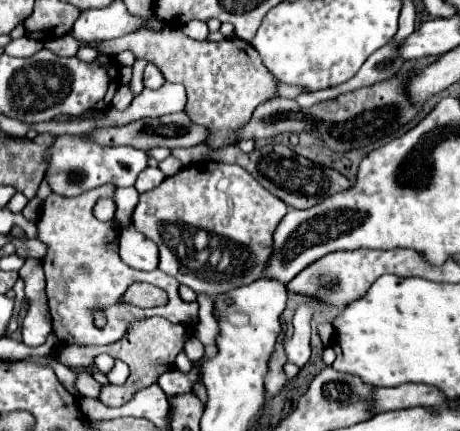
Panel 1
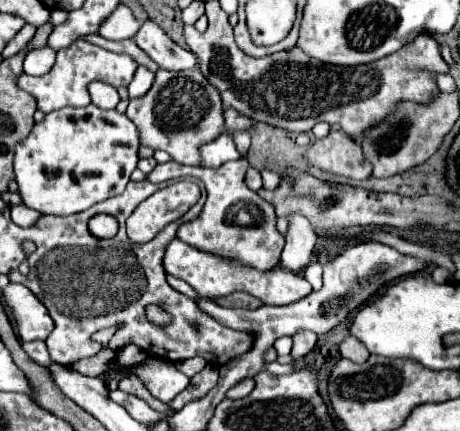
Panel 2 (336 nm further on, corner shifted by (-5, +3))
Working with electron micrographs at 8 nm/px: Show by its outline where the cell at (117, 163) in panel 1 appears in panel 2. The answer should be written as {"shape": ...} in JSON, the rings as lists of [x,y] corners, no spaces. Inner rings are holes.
{"shape":[[[94,104],[84,108],[62,108],[46,114],[46,118],[32,128],[26,140],[16,146],[14,174],[20,188],[20,196],[26,206],[38,210],[40,214],[70,216],[82,212],[96,202],[118,196],[124,192],[132,170],[136,168],[140,156],[140,138],[134,122],[116,110],[102,110]]]}

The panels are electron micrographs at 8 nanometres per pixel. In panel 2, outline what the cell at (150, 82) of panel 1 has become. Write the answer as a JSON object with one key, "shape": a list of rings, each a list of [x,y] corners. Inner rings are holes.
{"shape":[[[152,20],[142,24],[138,34],[134,36],[134,42],[164,70],[180,72],[196,66],[196,56],[174,44]]]}

